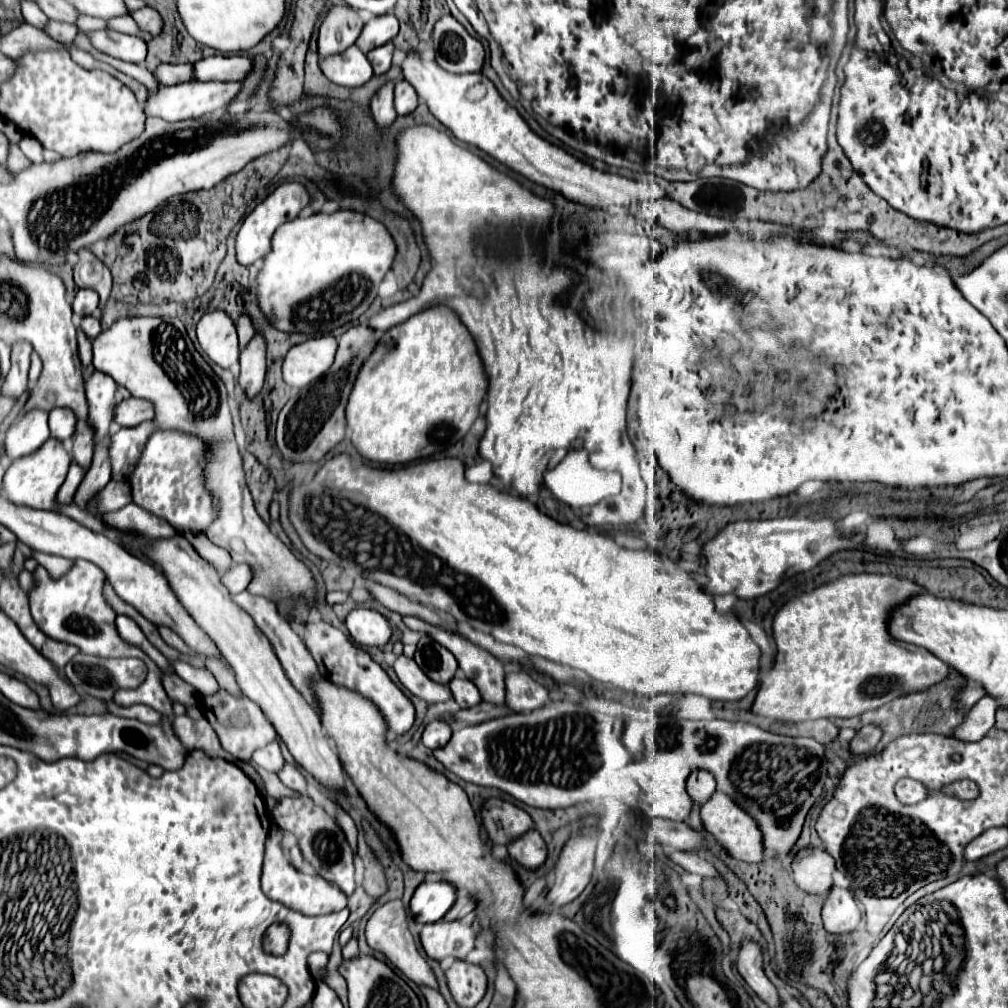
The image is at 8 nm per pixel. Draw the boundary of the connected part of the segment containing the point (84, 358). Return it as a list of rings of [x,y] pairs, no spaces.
[[[79,331],[79,359],[81,359],[81,365],[87,367],[91,365],[91,349],[89,349],[89,339]]]

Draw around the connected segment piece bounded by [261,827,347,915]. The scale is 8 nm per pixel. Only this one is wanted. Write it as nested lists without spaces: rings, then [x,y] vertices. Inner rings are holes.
[[[271,827],[271,833],[265,843],[265,861],[263,861],[263,877],[261,877],[263,893],[295,911],[301,911],[303,915],[327,915],[327,913],[341,911],[347,905],[347,897],[341,893],[341,889],[333,887],[319,875],[307,875],[295,869],[287,859],[281,841],[283,841],[281,829]]]

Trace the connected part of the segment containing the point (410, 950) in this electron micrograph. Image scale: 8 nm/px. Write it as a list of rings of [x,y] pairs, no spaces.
[[[399,899],[381,905],[381,907],[373,913],[373,917],[367,921],[365,937],[367,937],[367,943],[369,943],[371,949],[383,953],[383,955],[385,955],[397,969],[401,969],[413,983],[417,983],[419,987],[439,989],[437,979],[435,979],[431,967],[427,965],[427,961],[419,955],[419,951],[417,951],[417,947],[415,947],[413,935],[411,935],[409,929],[407,929],[407,913],[405,913],[403,903],[401,903]]]

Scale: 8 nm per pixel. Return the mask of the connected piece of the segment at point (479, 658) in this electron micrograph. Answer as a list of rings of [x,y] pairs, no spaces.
[[[403,617],[403,621],[405,621],[405,625],[407,625],[409,629],[419,631],[419,633],[425,633],[425,635],[429,635],[433,641],[441,643],[443,647],[447,647],[447,649],[455,655],[455,659],[457,659],[457,663],[459,663],[459,669],[465,673],[465,677],[471,679],[471,681],[477,685],[477,689],[481,691],[483,701],[493,703],[493,705],[497,705],[497,707],[505,705],[505,665],[503,665],[497,657],[493,657],[487,649],[479,647],[477,643],[473,643],[471,639],[467,639],[465,635],[455,633],[455,631],[451,631],[451,629],[445,629],[445,627],[441,627],[441,625],[431,625],[431,623],[421,621],[421,619],[417,619],[417,617]]]

